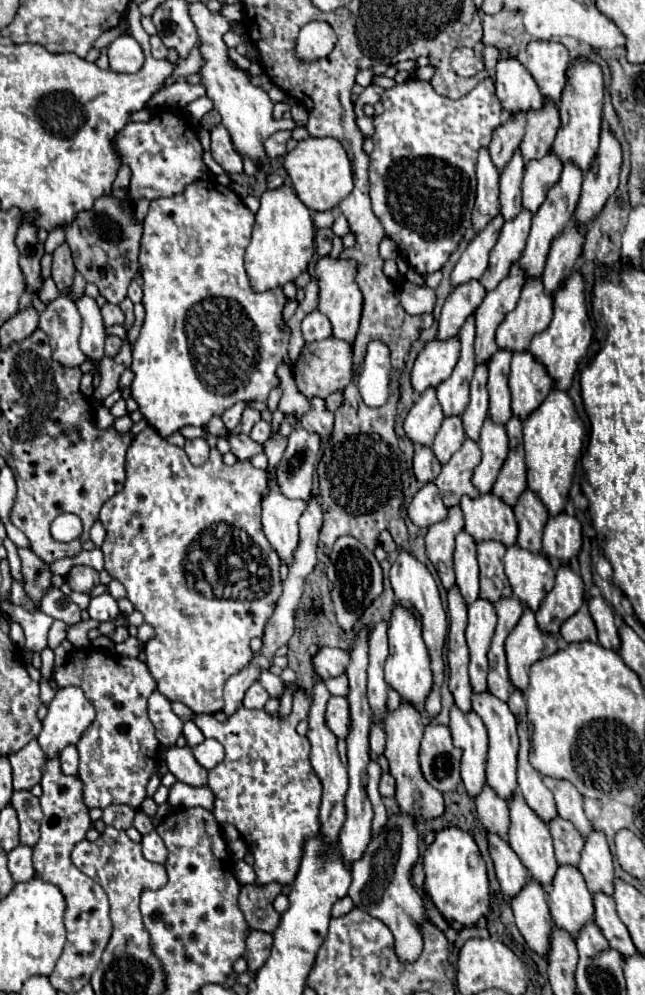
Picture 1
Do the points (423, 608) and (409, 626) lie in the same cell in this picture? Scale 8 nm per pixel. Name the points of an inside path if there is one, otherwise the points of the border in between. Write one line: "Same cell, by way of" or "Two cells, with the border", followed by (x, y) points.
Two cells, with the border (396, 604), (403, 606), (406, 610), (411, 610), (413, 615), (420, 620), (422, 636), (431, 656), (434, 683), (432, 693), (428, 696), (426, 704)

